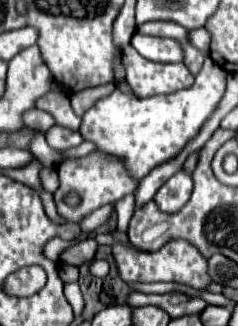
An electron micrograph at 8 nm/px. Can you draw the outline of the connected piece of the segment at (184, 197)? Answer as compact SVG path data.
M179 169L173 177L167 179L167 183L159 189L159 193L155 195L155 203L159 205L161 211L165 213L173 213L179 211L191 197L193 191L193 179L191 173L187 173L185 169Z

